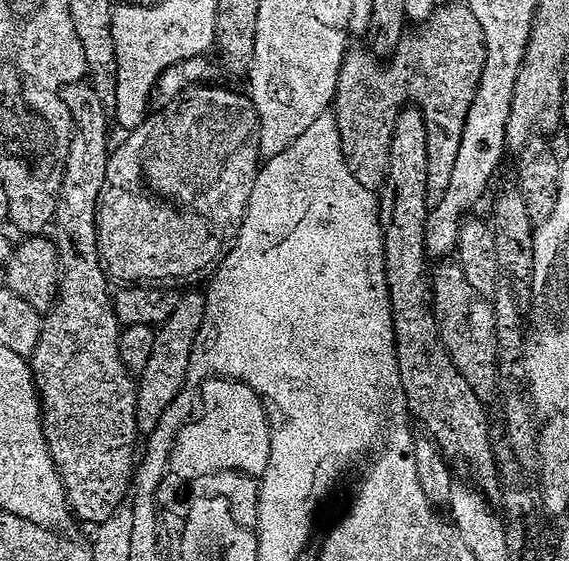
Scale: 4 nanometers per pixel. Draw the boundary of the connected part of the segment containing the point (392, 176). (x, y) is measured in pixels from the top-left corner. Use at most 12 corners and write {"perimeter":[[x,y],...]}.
{"perimeter":[[400,112],[379,218],[406,400],[503,495],[490,412],[441,340],[428,123]]}

